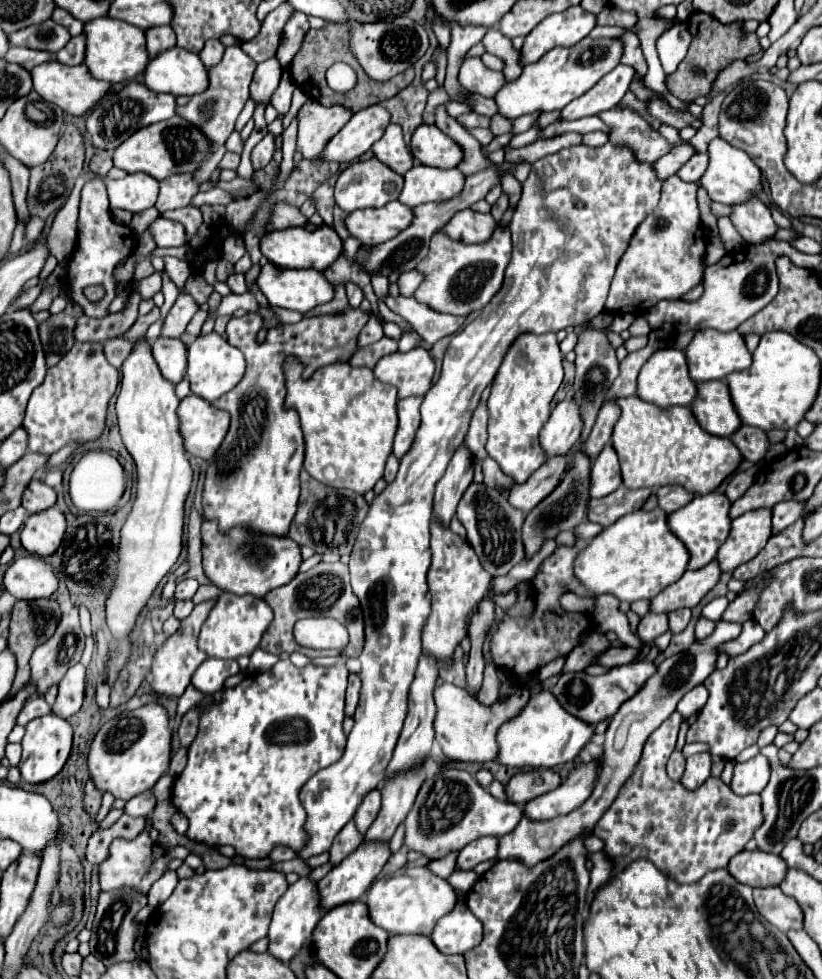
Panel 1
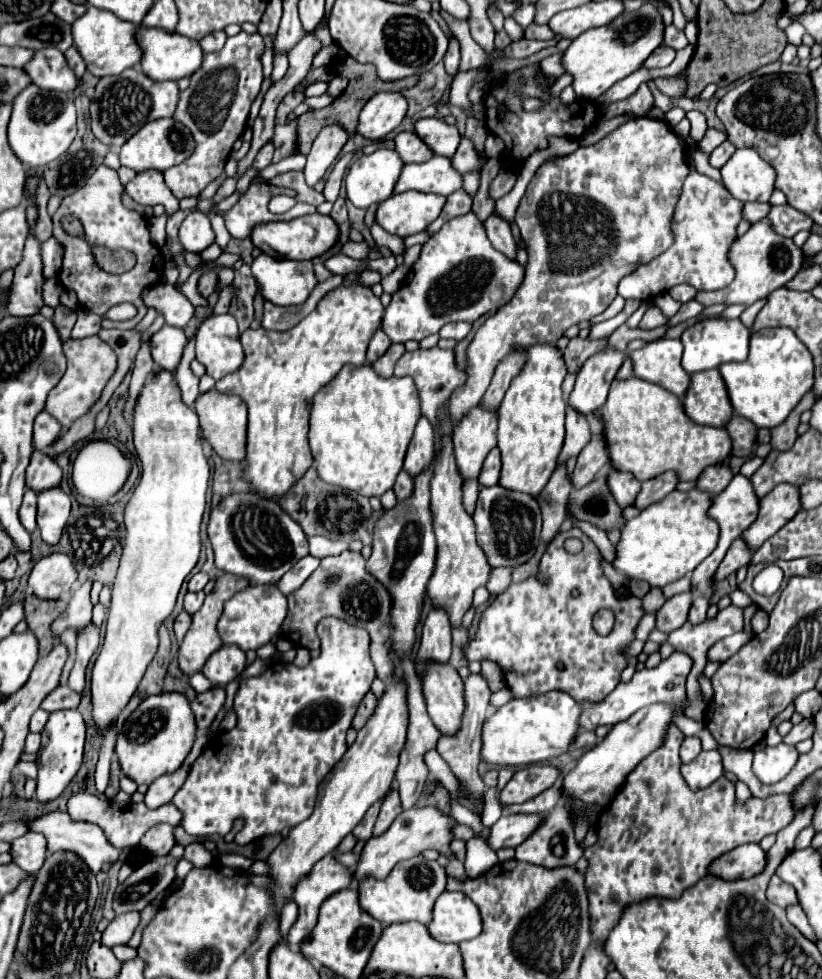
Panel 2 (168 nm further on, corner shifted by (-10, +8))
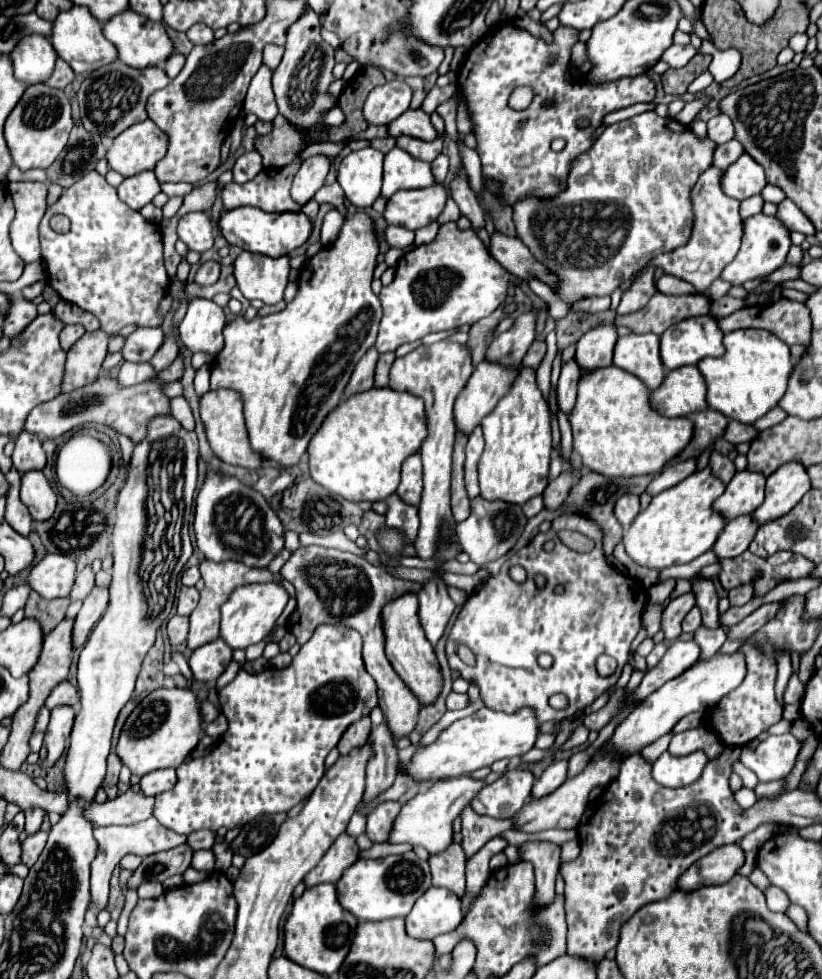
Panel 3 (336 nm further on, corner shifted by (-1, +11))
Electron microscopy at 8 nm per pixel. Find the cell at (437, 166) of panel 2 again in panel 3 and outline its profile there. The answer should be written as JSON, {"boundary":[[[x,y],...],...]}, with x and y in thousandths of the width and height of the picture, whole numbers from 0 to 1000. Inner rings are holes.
{"boundary":[[[481,150],[468,158],[468,177],[464,197],[473,203],[488,193],[512,193],[527,189],[524,169],[500,160],[495,154]]]}

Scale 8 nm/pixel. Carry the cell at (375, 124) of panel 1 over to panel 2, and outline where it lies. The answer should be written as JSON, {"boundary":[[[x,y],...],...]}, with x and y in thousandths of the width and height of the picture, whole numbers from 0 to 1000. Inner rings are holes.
{"boundary":[[[462,94],[448,102],[436,121],[433,135],[445,143],[465,143],[494,118],[494,102],[484,94]]]}

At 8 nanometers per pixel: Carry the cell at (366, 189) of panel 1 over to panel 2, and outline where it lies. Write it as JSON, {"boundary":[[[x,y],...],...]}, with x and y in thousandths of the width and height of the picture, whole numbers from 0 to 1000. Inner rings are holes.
{"boundary":[[[457,153],[433,161],[423,174],[421,196],[433,212],[448,212],[477,200],[491,165],[479,153]]]}

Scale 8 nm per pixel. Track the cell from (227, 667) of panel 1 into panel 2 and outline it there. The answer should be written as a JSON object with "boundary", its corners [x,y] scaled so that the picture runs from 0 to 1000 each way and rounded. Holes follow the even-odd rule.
{"boundary":[[[270,660],[265,666],[260,666],[248,682],[246,688],[263,701],[275,701],[282,697],[294,684],[299,682],[299,668],[287,660]]]}

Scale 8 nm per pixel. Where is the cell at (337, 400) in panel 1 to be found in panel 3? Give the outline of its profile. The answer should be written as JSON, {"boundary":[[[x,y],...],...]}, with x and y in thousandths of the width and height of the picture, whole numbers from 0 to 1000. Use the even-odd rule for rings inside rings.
{"boundary":[[[454,395],[446,401],[415,410],[376,453],[373,463],[381,491],[429,514],[468,512],[485,497],[490,471],[507,463],[519,446],[517,428],[512,406],[473,395]]]}

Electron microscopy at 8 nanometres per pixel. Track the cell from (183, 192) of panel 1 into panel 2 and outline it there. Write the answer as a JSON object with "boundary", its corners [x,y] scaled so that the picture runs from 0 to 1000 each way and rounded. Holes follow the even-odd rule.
{"boundary":[[[292,33],[290,37],[277,39],[268,53],[251,55],[243,72],[231,78],[231,90],[219,94],[212,121],[231,131],[238,143],[238,153],[229,163],[200,176],[202,190],[217,204],[243,200],[243,196],[273,176],[282,147],[294,139],[304,106],[319,88],[319,53],[321,41],[316,35]]]}

